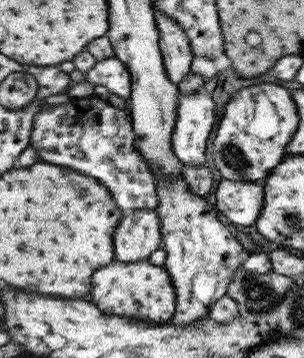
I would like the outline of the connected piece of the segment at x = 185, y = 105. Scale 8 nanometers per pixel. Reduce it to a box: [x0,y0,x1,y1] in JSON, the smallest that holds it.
[173,91,216,166]

